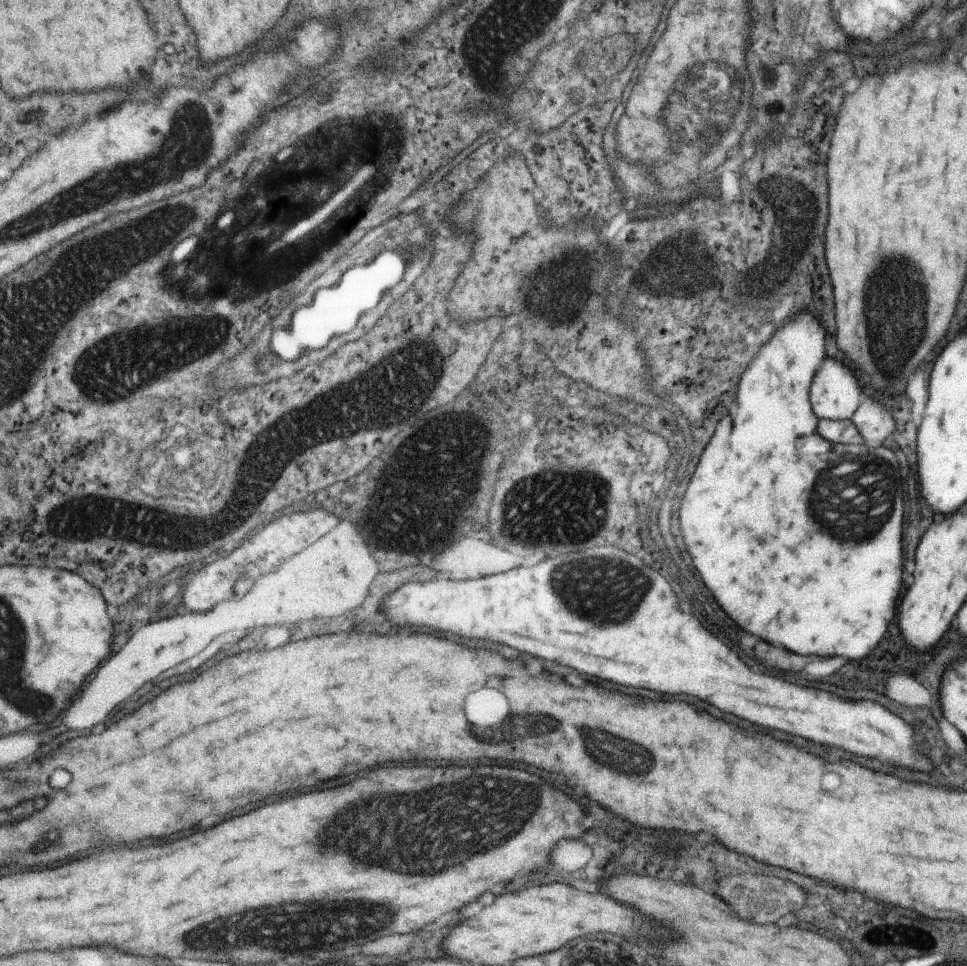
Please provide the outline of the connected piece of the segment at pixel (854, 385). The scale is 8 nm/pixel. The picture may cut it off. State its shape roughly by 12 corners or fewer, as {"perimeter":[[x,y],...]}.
{"perimeter":[[834,358],[811,386],[820,419],[851,419],[862,390],[850,368]]}

